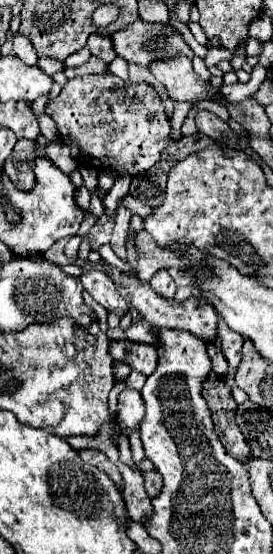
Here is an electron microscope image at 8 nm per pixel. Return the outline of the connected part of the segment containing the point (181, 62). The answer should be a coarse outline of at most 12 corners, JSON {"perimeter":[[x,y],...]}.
{"perimeter":[[185,55],[153,61],[149,69],[173,101],[215,97]]}

